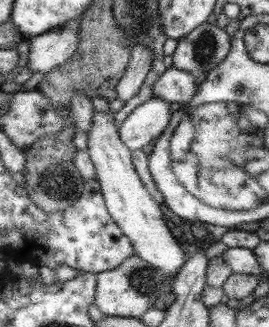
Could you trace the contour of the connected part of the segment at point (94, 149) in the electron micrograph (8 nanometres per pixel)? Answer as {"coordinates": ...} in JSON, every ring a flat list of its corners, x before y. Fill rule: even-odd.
{"coordinates":[[95,112,92,126,87,132,87,151,90,153,92,162,96,165,97,181,101,184,103,195,110,215,114,217,114,221,120,226,122,232,129,236,130,241,133,242,134,250,136,250,136,256,146,260,154,268,158,269,164,277,172,280,170,288,172,288,174,282,176,282,176,276,178,271,184,264,186,264,186,252,182,250,181,237,173,234,173,230,168,227,167,218,162,214,162,208,150,191,146,188,141,176,137,173,135,164,133,163,133,150,130,150,126,143,121,139,121,132,117,125,117,118,113,115,108,115,104,112]]}

